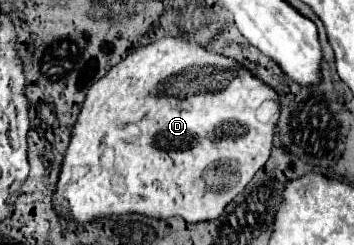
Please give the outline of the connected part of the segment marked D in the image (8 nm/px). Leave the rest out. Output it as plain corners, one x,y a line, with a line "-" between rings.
180,37
158,39
156,43
150,43
130,53
124,61
114,65
102,79
98,79
98,83
94,83
88,89
84,105
76,117
76,123
72,125
70,145
60,163
60,173
58,173
56,189
52,195
52,203
56,209
70,211
72,219
82,219
82,223
98,221
100,217
118,217
124,213
142,213
146,217
156,217
156,219
182,217
186,223
218,219
224,207
244,189
244,185
248,185
254,173
270,157
270,147
272,147
272,137
274,137
274,127
276,127
278,117
280,117
278,95
268,85
252,77
250,71
244,69
234,59
210,53
202,49
198,43
190,43

